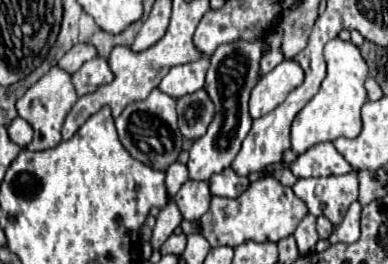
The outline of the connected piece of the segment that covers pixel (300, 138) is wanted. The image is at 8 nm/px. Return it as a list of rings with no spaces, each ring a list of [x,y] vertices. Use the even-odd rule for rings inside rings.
[[[335,37],[325,45],[325,61],[327,61],[327,77],[321,83],[317,95],[297,113],[291,125],[291,149],[301,155],[309,147],[325,141],[335,141],[337,137],[357,137],[361,133],[361,107],[367,101],[367,91],[363,87],[369,67],[351,41],[343,41]]]

